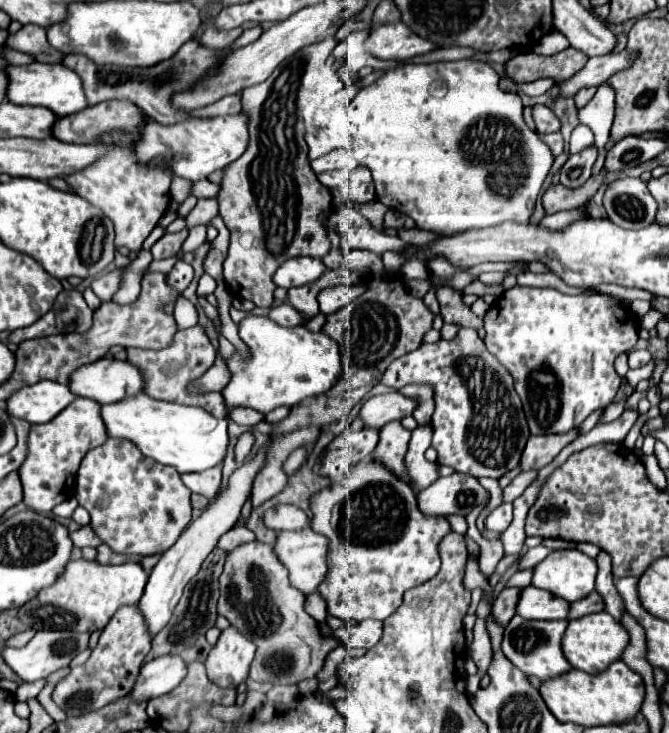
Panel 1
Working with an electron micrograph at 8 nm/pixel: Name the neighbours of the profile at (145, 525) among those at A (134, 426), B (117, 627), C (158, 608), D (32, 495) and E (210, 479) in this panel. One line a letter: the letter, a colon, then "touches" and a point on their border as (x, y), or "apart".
A: touches (146, 456)
B: apart
C: touches (177, 539)
D: touches (81, 462)
E: touches (185, 484)

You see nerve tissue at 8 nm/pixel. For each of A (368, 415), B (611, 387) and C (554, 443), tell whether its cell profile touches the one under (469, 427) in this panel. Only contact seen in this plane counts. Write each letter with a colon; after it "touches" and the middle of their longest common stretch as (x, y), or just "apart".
A: touches (393, 389)
B: touches (512, 382)
C: touches (523, 449)

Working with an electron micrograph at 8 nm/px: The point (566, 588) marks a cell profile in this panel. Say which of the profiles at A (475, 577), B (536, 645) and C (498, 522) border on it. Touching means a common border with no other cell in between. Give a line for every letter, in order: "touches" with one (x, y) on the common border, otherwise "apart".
A: apart
B: apart
C: apart

